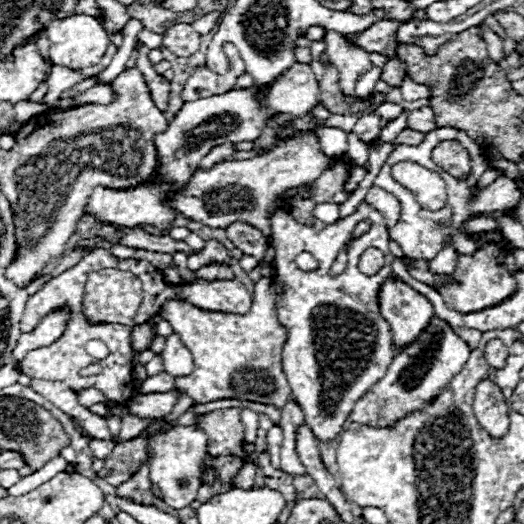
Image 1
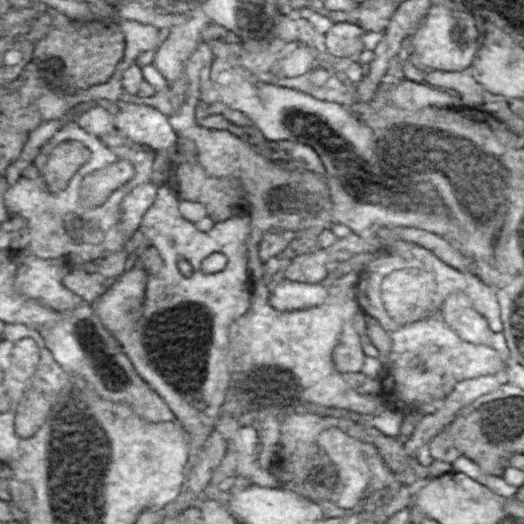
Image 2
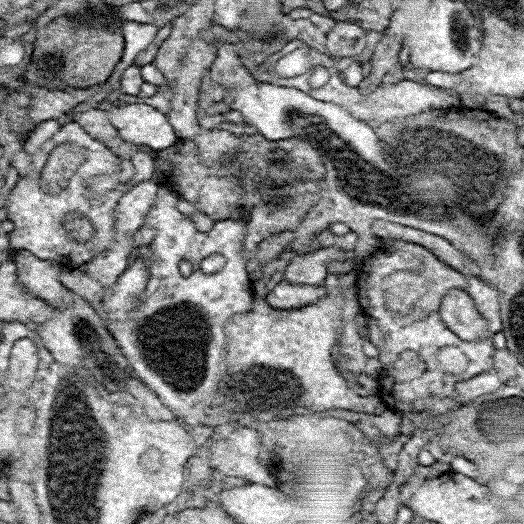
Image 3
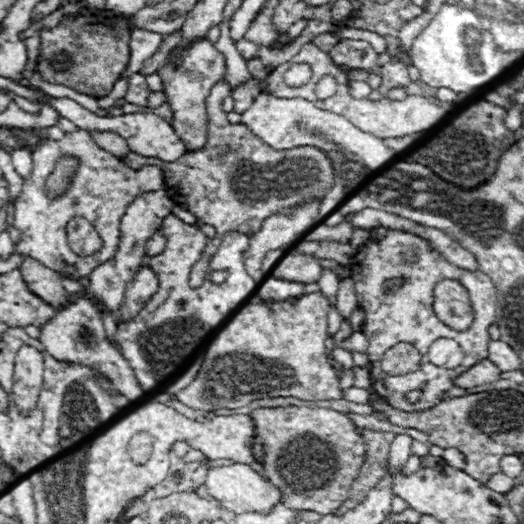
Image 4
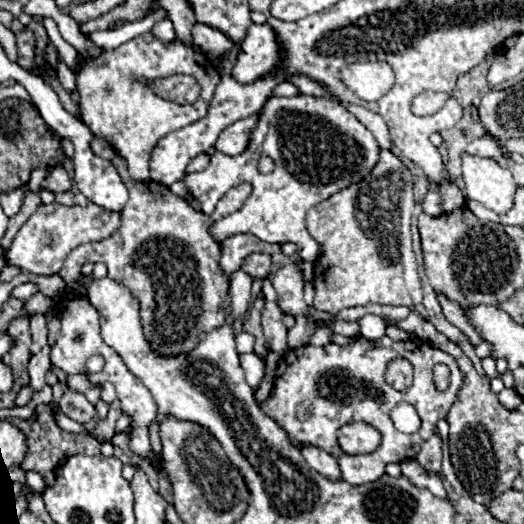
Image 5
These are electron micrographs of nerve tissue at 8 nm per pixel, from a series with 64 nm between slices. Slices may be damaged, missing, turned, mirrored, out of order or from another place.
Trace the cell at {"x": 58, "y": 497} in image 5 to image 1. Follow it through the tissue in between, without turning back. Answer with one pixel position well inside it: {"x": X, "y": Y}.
{"x": 78, "y": 42}

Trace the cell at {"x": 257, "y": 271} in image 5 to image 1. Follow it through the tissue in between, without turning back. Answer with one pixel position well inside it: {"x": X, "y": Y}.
{"x": 250, "y": 241}

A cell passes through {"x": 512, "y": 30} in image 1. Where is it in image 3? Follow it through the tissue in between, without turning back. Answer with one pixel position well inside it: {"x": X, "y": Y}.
{"x": 30, "y": 13}

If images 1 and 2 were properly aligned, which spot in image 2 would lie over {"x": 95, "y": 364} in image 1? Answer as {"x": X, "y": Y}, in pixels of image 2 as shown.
{"x": 428, "y": 364}

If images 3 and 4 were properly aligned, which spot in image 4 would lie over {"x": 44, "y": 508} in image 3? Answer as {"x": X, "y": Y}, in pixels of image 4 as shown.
{"x": 37, "y": 499}

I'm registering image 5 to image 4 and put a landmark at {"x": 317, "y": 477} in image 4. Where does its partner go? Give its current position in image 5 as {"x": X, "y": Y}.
{"x": 498, "y": 265}

